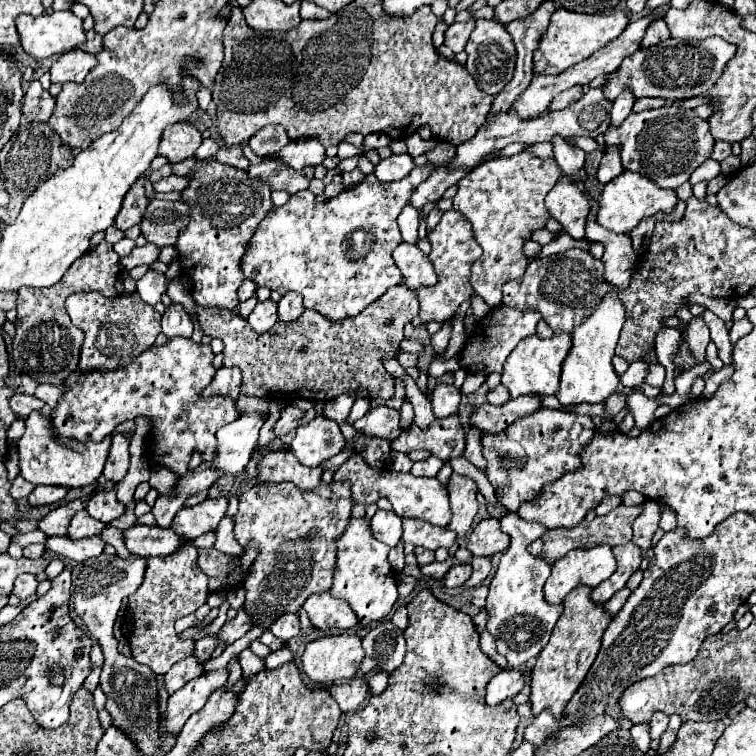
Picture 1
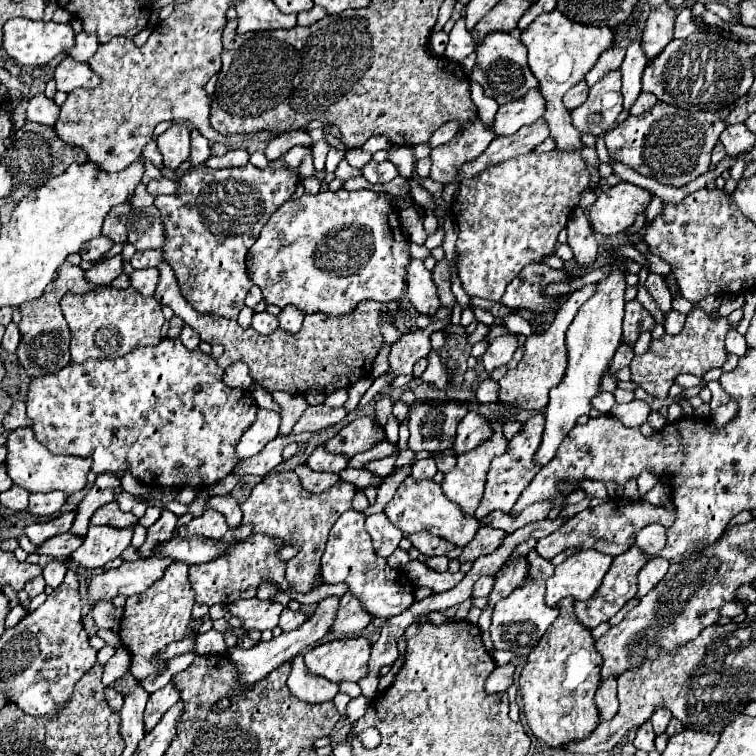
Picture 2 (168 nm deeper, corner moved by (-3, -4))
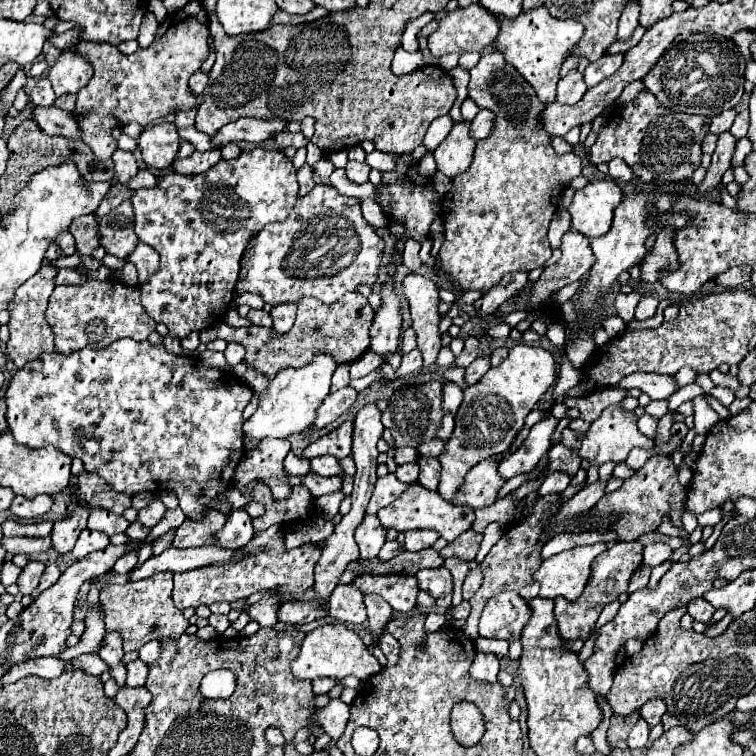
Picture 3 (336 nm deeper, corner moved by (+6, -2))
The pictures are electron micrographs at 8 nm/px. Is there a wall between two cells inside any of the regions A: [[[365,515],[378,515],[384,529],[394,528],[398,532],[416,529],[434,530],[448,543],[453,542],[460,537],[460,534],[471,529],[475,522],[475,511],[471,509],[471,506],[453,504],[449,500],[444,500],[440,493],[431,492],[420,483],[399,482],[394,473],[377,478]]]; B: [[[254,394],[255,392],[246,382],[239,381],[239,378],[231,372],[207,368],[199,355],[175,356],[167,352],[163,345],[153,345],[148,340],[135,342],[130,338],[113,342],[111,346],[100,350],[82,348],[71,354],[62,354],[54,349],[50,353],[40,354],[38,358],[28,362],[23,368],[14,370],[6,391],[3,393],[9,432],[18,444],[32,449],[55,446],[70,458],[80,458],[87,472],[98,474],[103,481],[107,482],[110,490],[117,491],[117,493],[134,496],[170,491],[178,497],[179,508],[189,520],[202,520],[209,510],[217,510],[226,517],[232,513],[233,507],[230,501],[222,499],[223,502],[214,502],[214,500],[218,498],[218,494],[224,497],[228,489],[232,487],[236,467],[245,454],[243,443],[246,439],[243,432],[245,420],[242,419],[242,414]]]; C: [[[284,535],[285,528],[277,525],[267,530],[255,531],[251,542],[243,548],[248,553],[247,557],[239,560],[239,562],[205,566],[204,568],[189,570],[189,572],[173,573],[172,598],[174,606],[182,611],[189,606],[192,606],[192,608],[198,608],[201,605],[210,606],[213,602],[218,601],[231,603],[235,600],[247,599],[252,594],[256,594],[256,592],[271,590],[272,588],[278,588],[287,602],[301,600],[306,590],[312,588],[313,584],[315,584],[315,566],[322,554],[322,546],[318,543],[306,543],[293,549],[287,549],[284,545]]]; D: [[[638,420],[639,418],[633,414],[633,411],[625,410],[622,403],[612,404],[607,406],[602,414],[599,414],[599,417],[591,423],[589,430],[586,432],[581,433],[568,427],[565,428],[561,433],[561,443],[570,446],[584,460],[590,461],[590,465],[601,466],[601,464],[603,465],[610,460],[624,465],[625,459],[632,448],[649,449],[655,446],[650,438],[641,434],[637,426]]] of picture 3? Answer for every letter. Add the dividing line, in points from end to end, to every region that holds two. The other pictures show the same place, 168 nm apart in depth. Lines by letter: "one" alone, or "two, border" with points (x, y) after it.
A: two, border (412, 484), (385, 505), (377, 514)
B: one
C: one
D: one

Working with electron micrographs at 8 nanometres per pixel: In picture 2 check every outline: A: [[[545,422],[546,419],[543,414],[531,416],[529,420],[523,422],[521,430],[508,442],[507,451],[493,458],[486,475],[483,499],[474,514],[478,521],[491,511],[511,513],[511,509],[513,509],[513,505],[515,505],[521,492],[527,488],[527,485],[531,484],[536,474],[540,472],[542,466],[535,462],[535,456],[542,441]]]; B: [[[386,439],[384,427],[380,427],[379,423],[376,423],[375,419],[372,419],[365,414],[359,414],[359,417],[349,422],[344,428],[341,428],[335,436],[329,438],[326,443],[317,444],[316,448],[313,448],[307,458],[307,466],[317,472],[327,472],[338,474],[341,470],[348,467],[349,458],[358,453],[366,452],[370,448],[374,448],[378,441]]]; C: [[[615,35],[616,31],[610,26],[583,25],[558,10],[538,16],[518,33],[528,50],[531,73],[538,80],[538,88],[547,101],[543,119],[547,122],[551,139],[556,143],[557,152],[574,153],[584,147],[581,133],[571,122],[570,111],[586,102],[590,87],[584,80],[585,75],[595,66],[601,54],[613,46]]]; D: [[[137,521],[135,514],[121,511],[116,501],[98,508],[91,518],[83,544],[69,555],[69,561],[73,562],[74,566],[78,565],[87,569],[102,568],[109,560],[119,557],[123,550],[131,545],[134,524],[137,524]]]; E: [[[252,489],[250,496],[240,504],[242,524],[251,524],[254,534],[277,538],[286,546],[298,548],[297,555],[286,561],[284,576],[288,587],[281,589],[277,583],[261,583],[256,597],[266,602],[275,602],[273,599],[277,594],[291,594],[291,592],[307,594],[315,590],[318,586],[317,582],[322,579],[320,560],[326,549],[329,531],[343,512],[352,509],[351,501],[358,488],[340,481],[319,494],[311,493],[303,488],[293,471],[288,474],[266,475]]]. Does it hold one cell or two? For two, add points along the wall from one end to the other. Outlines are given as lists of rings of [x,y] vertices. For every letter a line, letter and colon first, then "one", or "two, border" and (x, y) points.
A: one
B: two, border (325, 443), (324, 445), (327, 450), (349, 457)
C: two, border (583, 79), (575, 83), (561, 98), (562, 104), (569, 111)
D: two, border (90, 525), (98, 524), (114, 527), (133, 525)
E: one

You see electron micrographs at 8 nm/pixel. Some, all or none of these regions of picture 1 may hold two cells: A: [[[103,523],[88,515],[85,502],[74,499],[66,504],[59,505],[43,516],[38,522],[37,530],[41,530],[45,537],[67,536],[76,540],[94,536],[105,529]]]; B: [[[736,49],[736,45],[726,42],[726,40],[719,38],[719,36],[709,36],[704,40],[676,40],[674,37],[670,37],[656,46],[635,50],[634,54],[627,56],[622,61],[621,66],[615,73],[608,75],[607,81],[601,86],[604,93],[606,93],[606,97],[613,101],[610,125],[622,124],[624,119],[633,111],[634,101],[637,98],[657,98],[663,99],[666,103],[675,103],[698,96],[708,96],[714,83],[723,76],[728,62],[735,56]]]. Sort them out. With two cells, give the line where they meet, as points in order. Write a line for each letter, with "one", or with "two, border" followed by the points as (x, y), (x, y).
A: two, border (84, 509), (80, 509), (71, 518), (66, 535)
B: two, border (636, 98), (631, 90), (626, 87), (613, 101)

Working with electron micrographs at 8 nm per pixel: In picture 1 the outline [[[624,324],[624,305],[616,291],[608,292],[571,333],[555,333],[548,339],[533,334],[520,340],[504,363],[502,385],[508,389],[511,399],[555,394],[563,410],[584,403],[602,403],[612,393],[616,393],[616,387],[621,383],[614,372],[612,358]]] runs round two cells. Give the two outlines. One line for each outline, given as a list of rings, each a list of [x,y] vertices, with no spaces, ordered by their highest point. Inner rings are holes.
[[[616,291],[608,292],[593,312],[585,317],[582,324],[575,326],[569,333],[571,348],[562,362],[559,389],[555,394],[562,409],[577,407],[581,404],[599,404],[612,393],[616,393],[620,378],[614,372],[612,358],[622,326],[625,324],[625,309]]]
[[[566,332],[555,333],[548,339],[533,334],[520,340],[508,356],[501,373],[502,385],[508,389],[511,399],[526,395],[544,397],[556,394],[560,384],[562,362],[568,355],[569,348],[571,348],[571,339]]]

